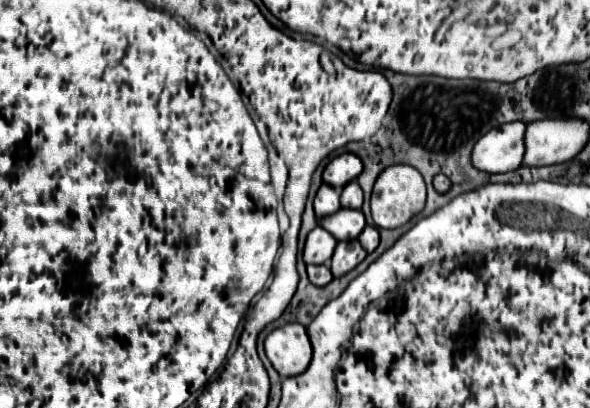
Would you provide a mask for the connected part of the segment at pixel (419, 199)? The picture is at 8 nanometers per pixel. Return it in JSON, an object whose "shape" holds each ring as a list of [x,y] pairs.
{"shape":[[[392,165],[386,167],[374,185],[370,207],[372,207],[372,219],[382,229],[396,229],[406,225],[414,215],[418,215],[426,205],[426,185],[422,175],[408,165]]]}

